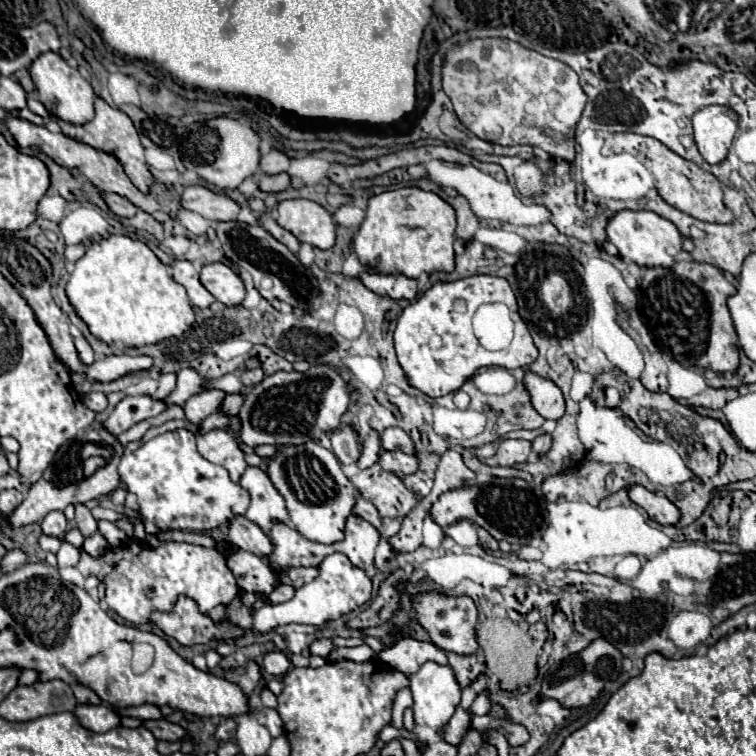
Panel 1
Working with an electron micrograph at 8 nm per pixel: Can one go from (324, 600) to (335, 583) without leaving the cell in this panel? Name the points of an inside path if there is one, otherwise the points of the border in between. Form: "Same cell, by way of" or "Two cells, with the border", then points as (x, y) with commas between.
Same cell, by way of (326, 588)

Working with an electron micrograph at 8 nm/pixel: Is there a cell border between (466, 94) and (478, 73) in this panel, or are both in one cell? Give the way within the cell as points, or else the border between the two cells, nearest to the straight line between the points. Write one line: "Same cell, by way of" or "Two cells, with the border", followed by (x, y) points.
Same cell, by way of (474, 83)

